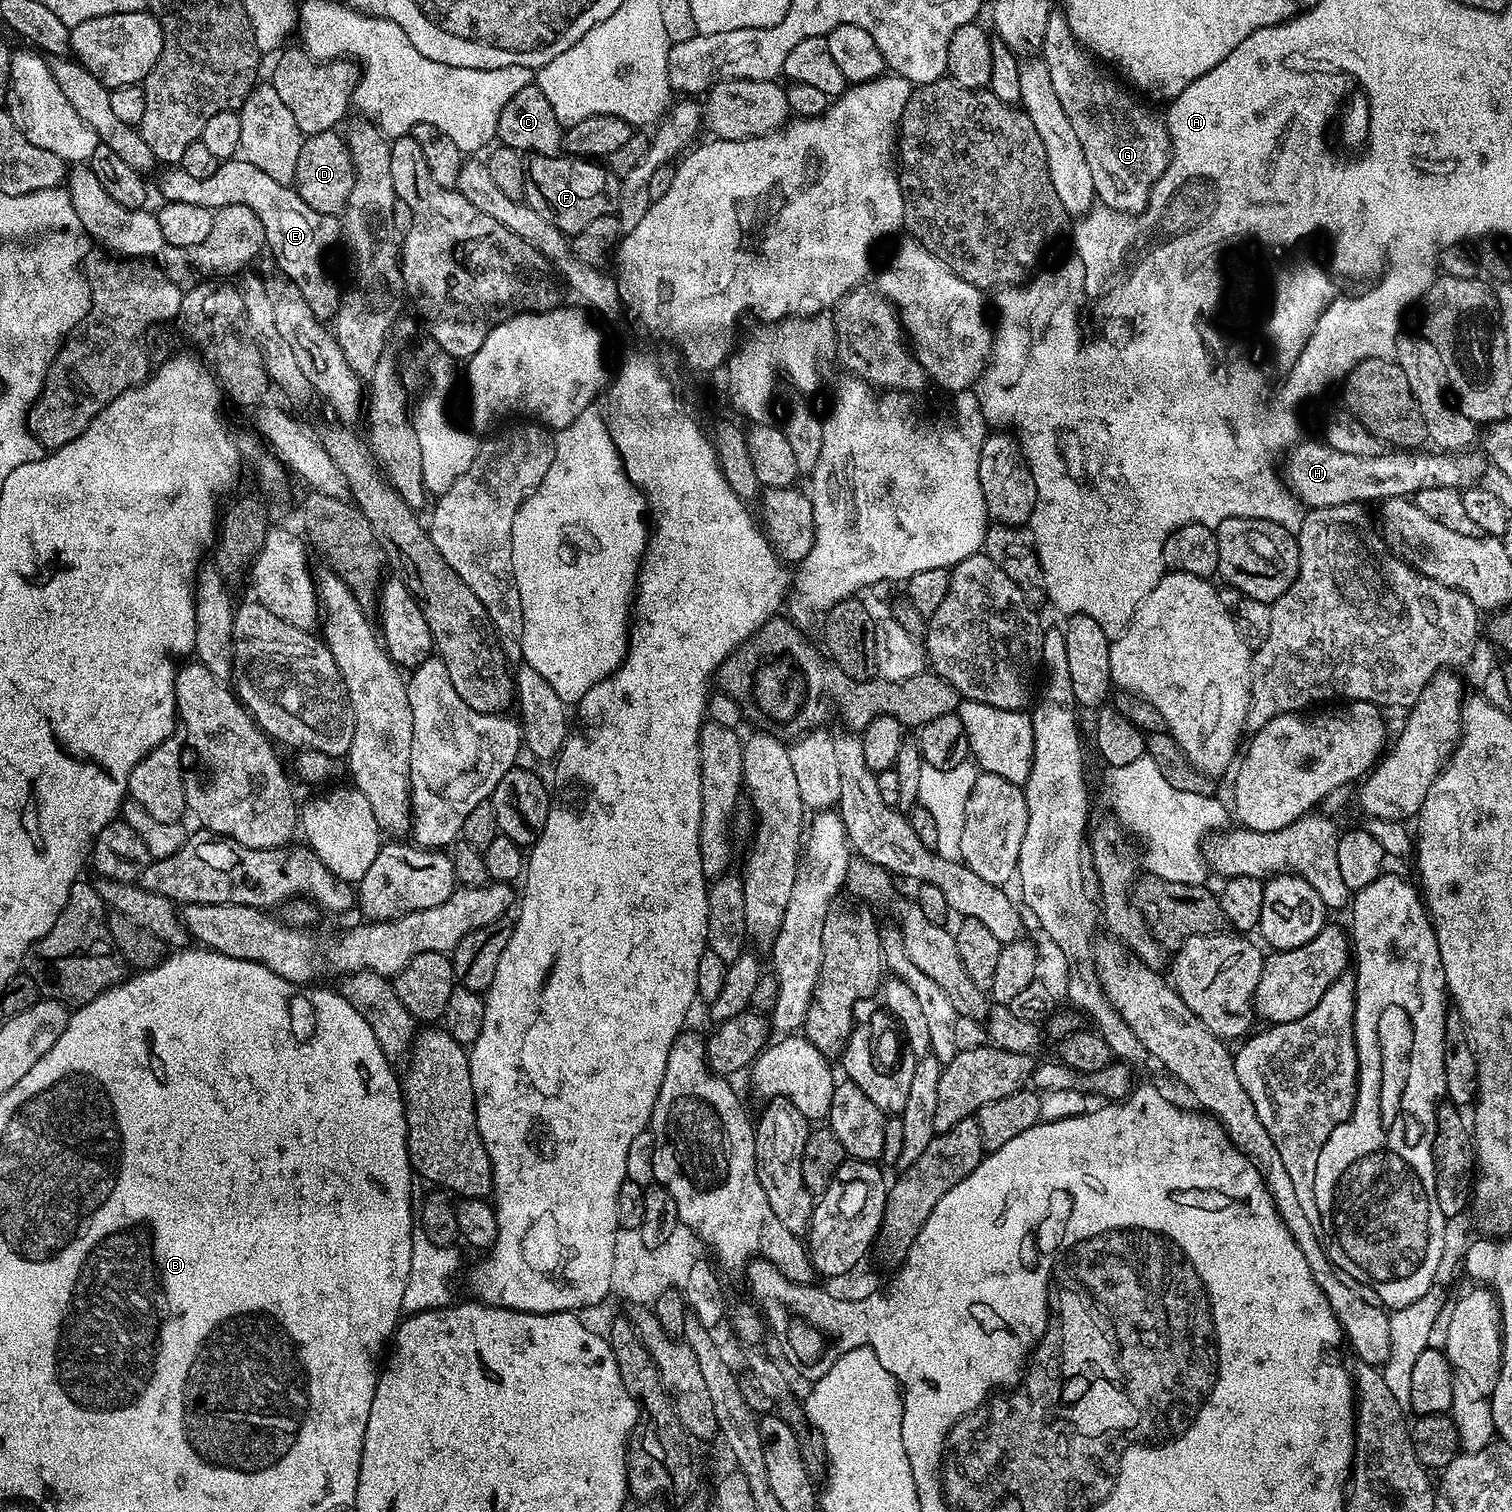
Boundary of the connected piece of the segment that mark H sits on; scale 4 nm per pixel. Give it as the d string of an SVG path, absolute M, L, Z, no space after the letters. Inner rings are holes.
M1300 442L1291 449L1288 458L1288 480L1286 479L1287 485L1291 488L1297 501L1301 505L1307 506L1309 509L1314 508L1338 508L1341 506L1349 506L1348 504L1356 504L1359 500L1377 500L1377 502L1383 502L1386 500L1398 500L1401 498L1412 498L1415 497L1416 493L1422 490L1430 490L1434 486L1442 486L1443 488L1459 488L1461 490L1471 488L1483 477L1486 471L1486 460L1483 455L1478 456L1464 456L1468 454L1447 454L1444 452L1436 452L1432 454L1422 454L1423 452L1413 452L1410 450L1390 450L1385 454L1379 456L1359 456L1358 454L1342 454L1342 450L1334 450L1329 444L1323 442L1317 442L1317 444L1304 444Z

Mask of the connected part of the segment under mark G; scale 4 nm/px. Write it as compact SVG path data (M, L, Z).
M1053 10L1046 22L1042 59L1050 74L1050 82L1058 94L1058 102L1062 102L1062 110L1066 110L1070 126L1074 126L1074 134L1078 134L1078 142L1082 142L1082 150L1086 154L1086 163L1090 166L1090 175L1094 177L1094 190L1099 201L1116 212L1143 212L1144 207L1150 203L1153 186L1163 178L1166 166L1173 160L1172 139L1161 113L1159 116L1158 113L1151 112L1142 101L1135 100L1127 92L1129 89L1123 83L1115 84L1114 81L1108 80L1106 73L1096 69L1097 61L1089 55L1084 45L1077 41L1063 11Z

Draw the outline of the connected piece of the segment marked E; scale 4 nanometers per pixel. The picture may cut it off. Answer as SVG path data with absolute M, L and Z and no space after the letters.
M243 158L221 162L211 178L193 178L179 166L168 166L163 171L160 192L167 202L190 202L194 206L206 206L213 210L222 206L250 206L250 210L254 210L262 221L267 251L272 251L277 266L284 271L281 273L302 290L302 296L310 302L310 310L314 310L319 320L328 322L335 317L342 289L328 273L328 264L324 259L342 236L342 224L337 217L318 214L314 206L306 206L295 187L274 182L270 174L258 170L258 166Z

